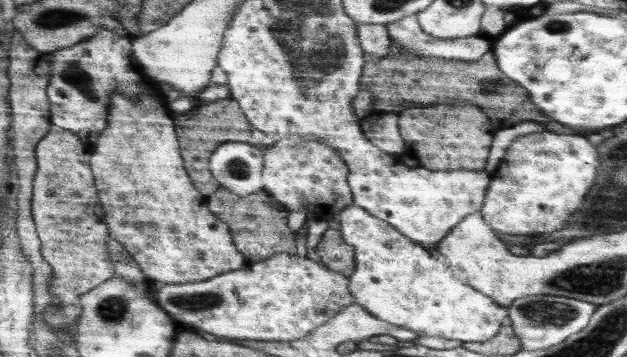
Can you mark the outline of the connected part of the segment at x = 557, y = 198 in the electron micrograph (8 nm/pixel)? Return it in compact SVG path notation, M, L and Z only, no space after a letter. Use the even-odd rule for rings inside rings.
M535 132L517 137L506 150L505 157L500 160L498 167L491 174L491 182L487 190L486 200L479 208L483 219L495 232L504 235L515 235L518 238L525 235L541 235L553 232L563 227L567 219L573 216L585 196L595 183L599 172L597 150L583 136L567 136L553 132Z

